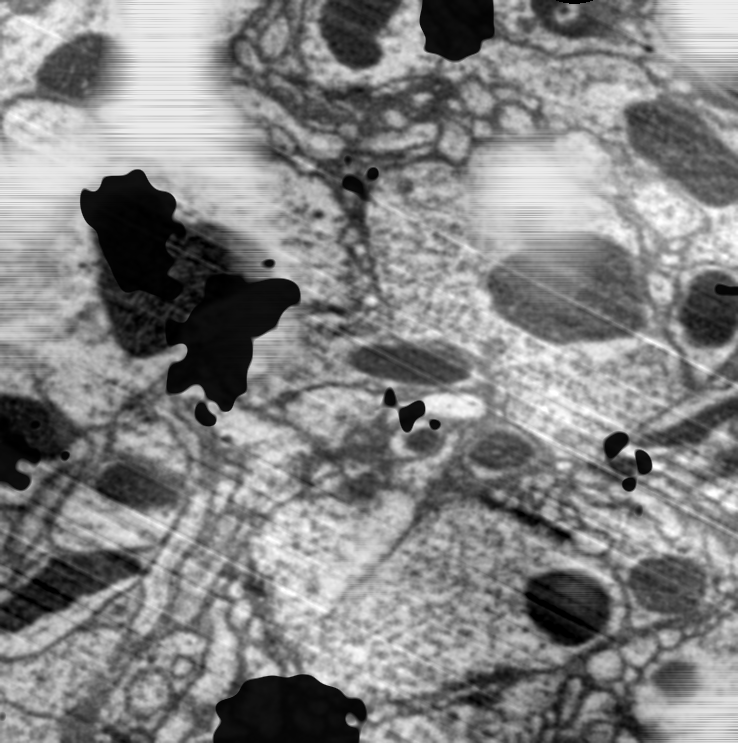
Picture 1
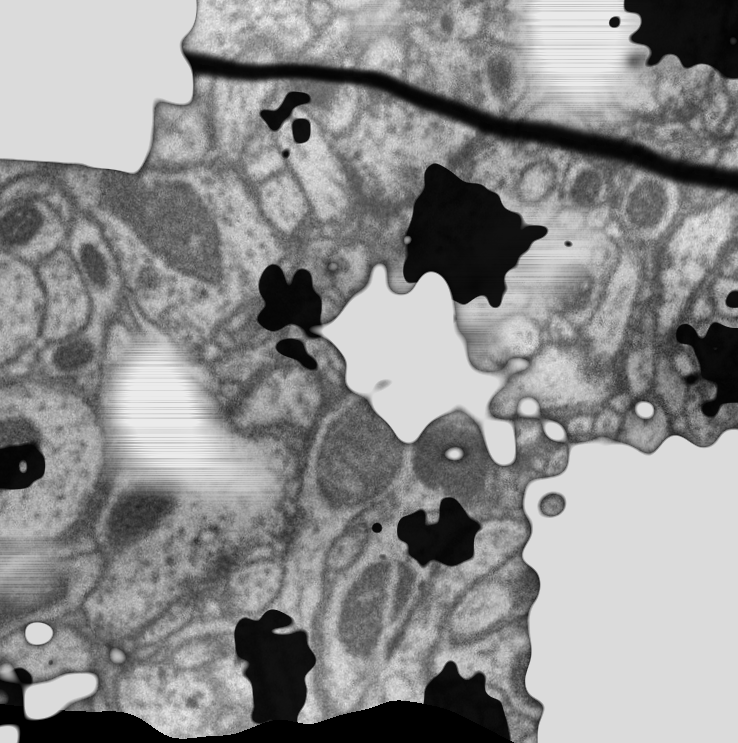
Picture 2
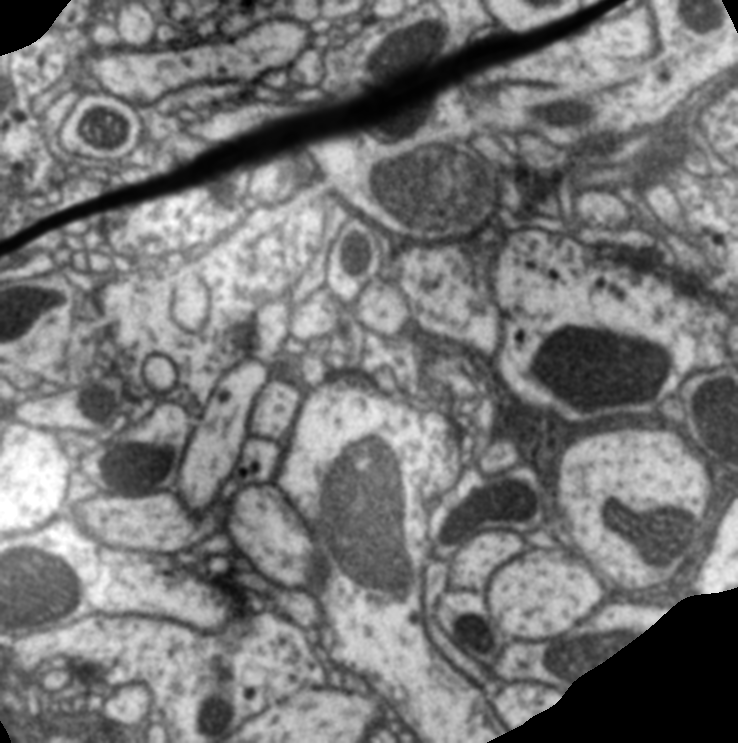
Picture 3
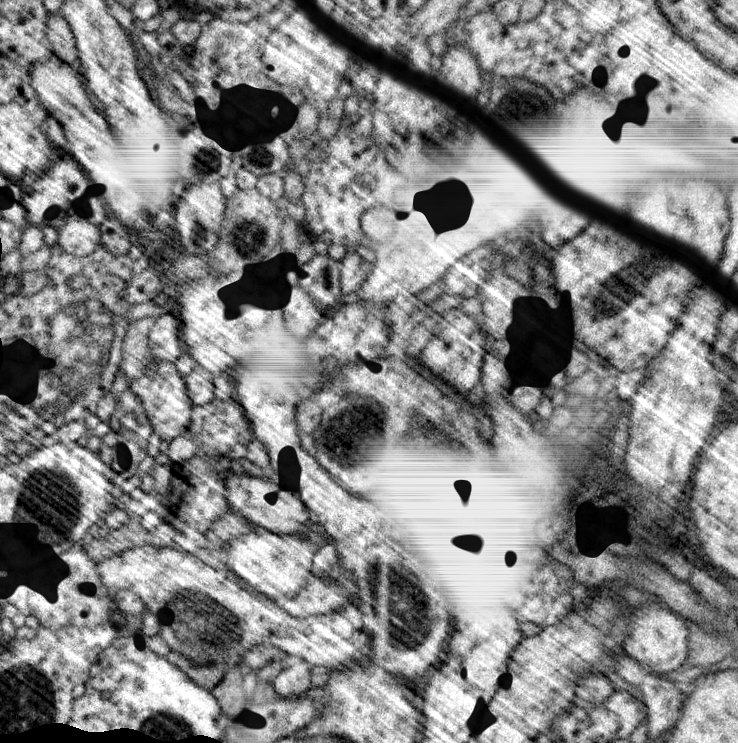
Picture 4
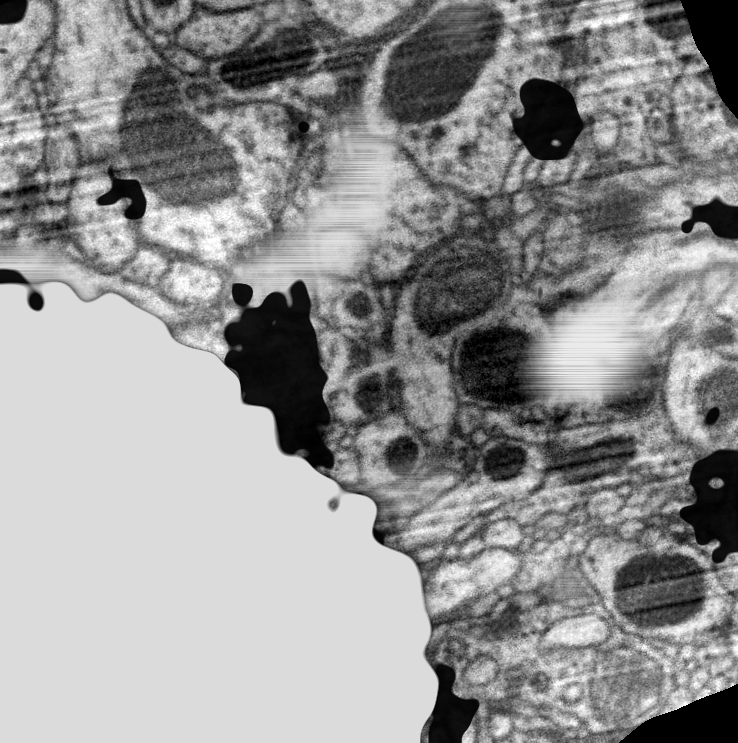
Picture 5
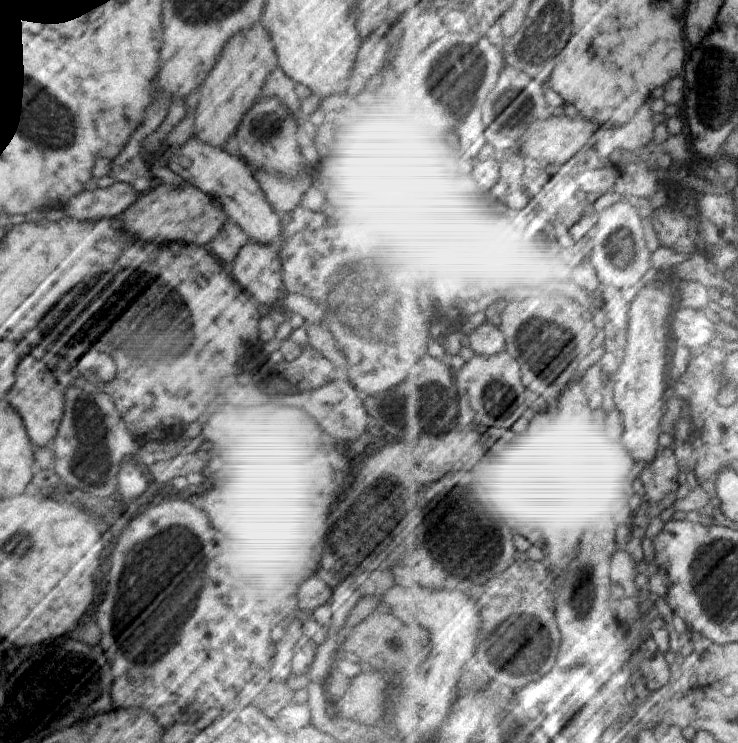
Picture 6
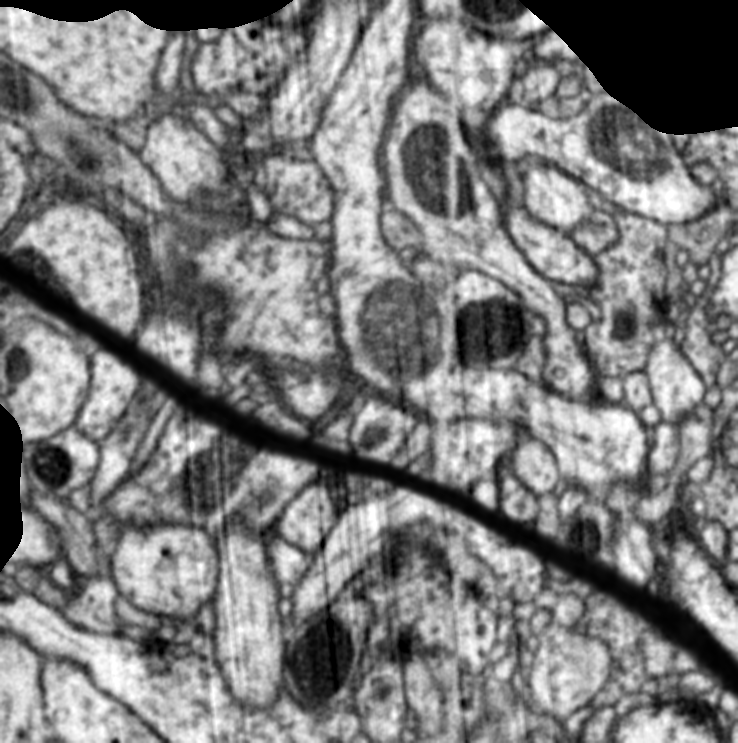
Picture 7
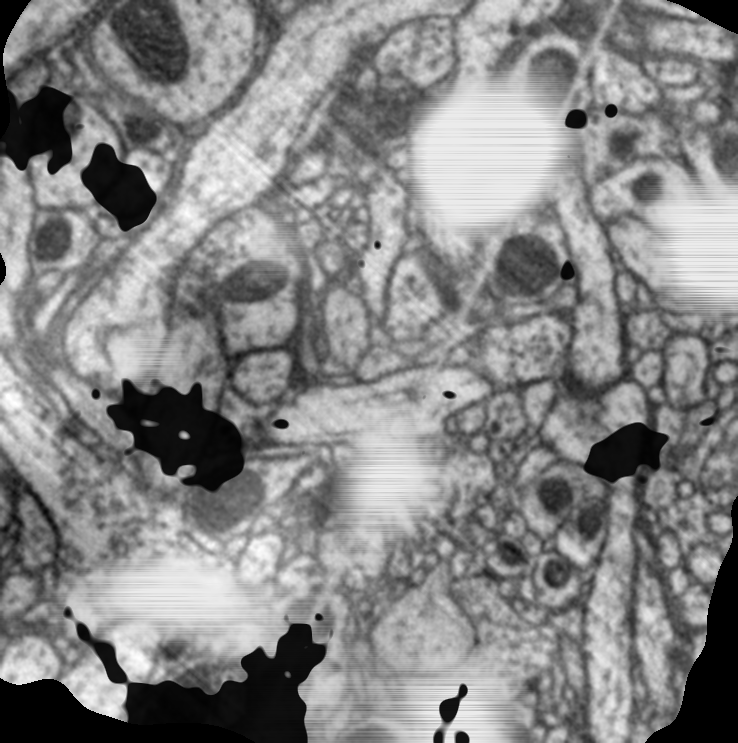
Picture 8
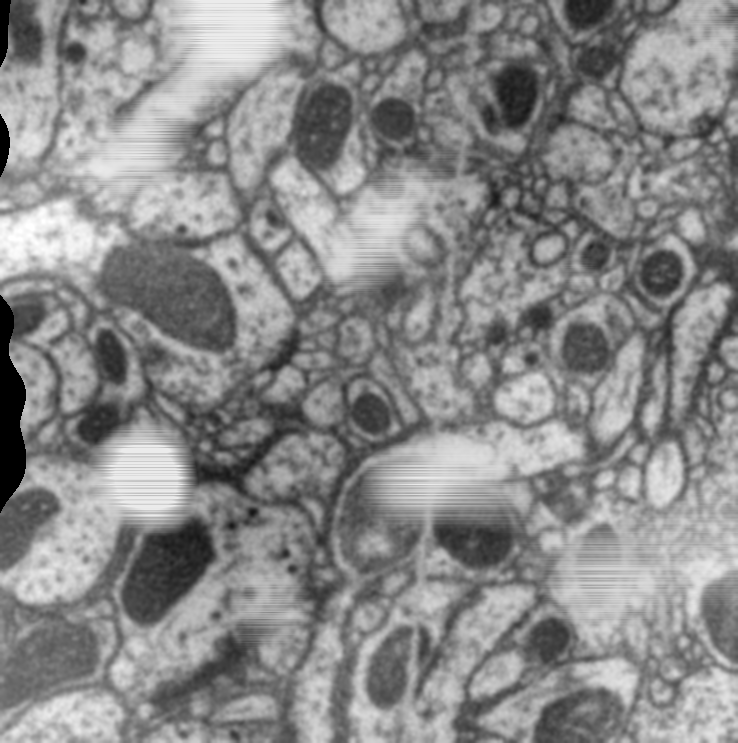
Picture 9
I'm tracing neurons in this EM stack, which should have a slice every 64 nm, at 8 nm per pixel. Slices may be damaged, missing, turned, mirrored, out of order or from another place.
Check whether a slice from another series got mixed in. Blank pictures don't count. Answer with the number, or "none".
1

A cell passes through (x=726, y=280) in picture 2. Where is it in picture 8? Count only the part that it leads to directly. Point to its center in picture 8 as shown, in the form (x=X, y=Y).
(x=709, y=564)

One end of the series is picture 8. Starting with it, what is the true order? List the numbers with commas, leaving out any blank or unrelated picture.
8, 4, 7, 2, 9, 3, 5, 6

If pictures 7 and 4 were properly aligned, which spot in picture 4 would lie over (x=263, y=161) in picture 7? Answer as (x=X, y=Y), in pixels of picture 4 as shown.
(x=565, y=626)

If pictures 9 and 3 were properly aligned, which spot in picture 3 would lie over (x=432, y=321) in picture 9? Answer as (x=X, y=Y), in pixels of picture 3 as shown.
(x=245, y=253)

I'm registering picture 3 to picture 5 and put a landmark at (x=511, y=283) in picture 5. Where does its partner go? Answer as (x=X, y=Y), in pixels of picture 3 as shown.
(x=470, y=149)

